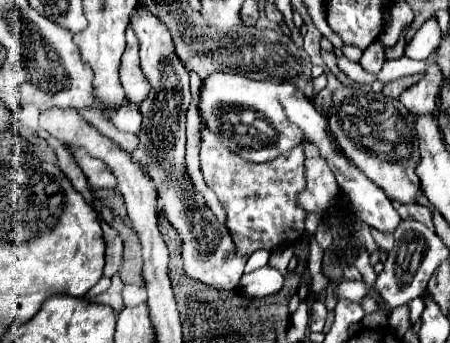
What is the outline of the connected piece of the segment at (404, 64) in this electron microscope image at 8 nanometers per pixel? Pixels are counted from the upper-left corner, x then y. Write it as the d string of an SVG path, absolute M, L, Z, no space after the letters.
M401 57L401 59L387 61L383 71L379 73L379 77L373 77L373 79L379 79L381 83L389 83L389 81L395 81L403 75L415 75L415 73L425 73L425 71L427 71L427 59L413 61L409 57Z

